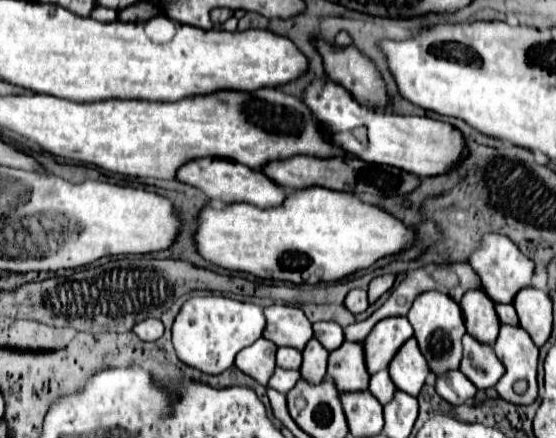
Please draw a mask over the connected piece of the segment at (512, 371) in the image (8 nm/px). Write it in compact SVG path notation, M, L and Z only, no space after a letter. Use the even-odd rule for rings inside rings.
M501 324L501 330L499 330L499 336L497 336L495 344L493 344L493 350L495 350L497 358L505 364L505 374L495 386L499 396L505 398L505 400L511 400L513 404L531 404L537 398L537 358L539 358L539 348L531 340L529 332L525 328L521 328L519 324L517 326ZM519 380L527 382L527 390L521 392L521 394L515 392L515 388L513 388L515 382L519 382Z

